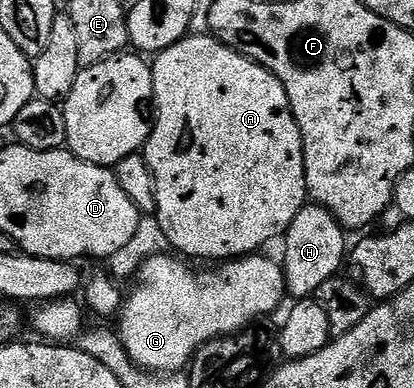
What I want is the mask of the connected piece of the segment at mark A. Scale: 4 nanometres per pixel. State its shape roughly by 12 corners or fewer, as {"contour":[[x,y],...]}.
{"contour":[[213,35],[153,58],[175,254],[259,252],[307,204],[288,95]]}

